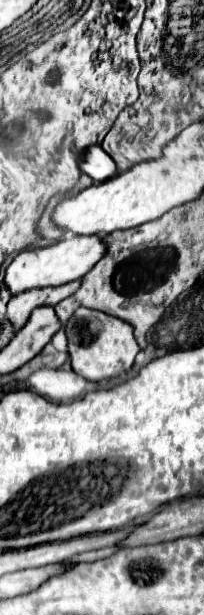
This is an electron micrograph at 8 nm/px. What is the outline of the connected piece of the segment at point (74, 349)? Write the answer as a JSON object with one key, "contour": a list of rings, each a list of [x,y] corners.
{"contour":[[[76,309],[74,315],[66,323],[66,337],[68,337],[68,353],[72,361],[72,369],[92,383],[100,383],[104,379],[124,375],[132,363],[136,353],[140,351],[134,335],[132,325],[120,321],[112,315],[104,315],[94,309]]]}

